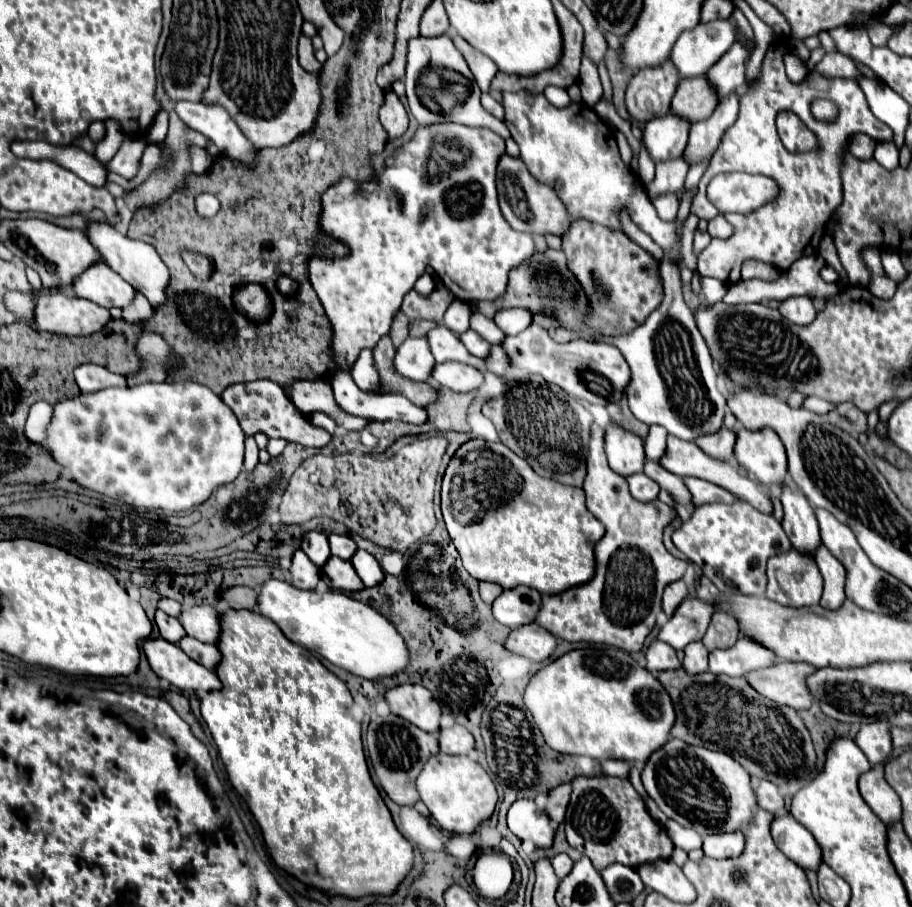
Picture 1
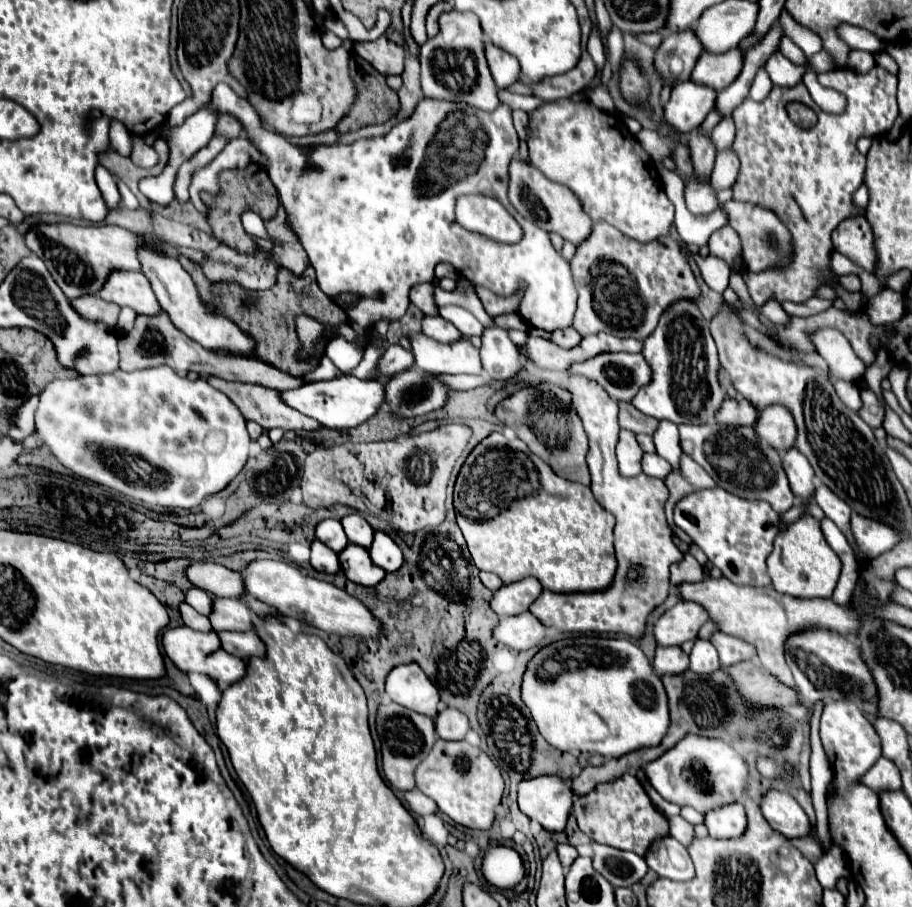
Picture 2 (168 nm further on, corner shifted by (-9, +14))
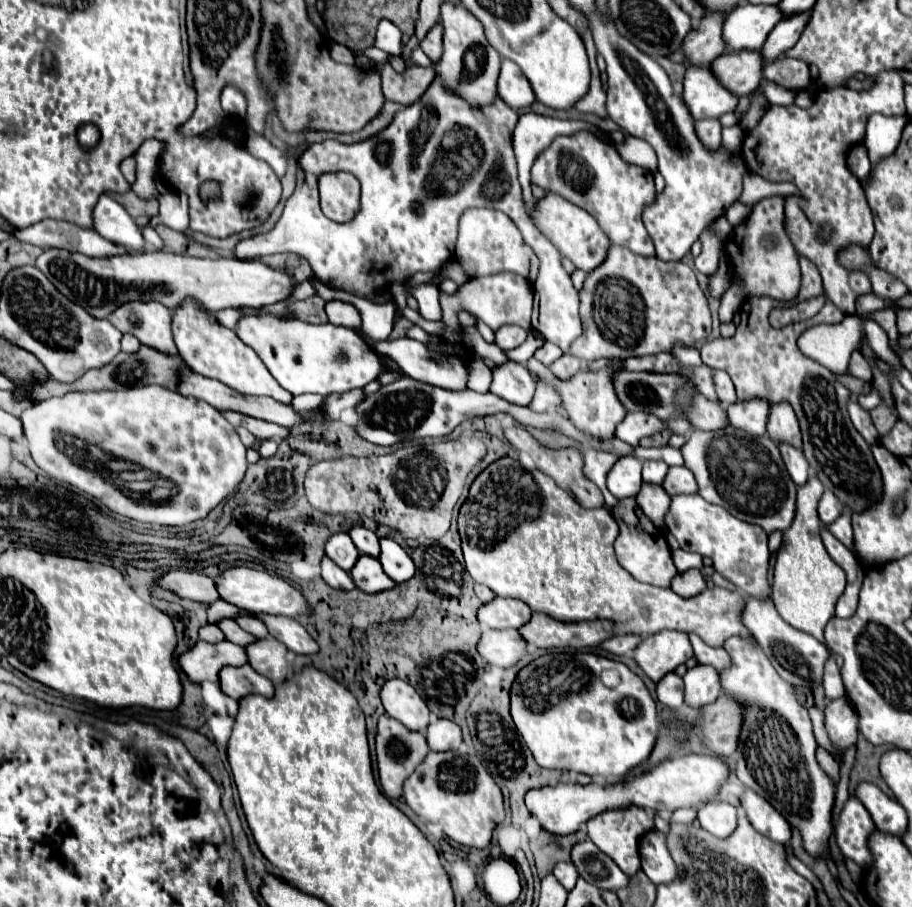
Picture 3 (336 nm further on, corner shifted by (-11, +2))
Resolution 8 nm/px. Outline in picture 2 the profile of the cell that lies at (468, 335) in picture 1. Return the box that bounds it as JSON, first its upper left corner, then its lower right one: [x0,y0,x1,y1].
[481,327,523,379]

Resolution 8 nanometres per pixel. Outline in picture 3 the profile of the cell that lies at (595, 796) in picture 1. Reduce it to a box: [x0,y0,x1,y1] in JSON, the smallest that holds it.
[587,805,655,875]

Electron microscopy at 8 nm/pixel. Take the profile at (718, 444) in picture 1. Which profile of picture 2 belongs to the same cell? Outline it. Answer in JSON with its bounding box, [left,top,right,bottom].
[717,397,757,425]

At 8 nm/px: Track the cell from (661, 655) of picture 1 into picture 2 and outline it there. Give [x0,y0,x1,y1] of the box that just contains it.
[653,647,689,675]

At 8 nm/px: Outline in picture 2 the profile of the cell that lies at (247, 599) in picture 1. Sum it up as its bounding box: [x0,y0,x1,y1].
[185,563,245,597]

